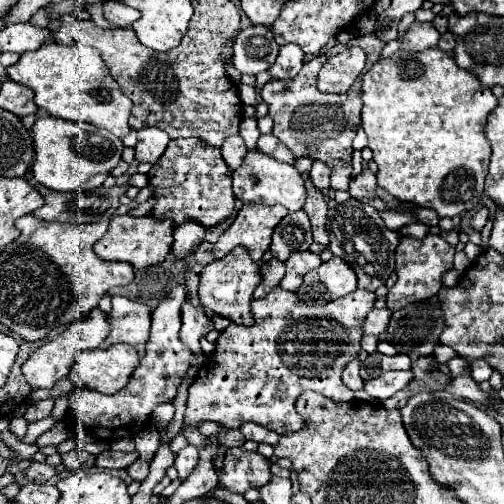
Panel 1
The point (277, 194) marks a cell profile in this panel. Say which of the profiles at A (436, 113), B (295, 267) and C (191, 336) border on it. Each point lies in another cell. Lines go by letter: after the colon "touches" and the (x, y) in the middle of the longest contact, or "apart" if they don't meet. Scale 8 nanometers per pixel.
A: apart
B: apart
C: apart

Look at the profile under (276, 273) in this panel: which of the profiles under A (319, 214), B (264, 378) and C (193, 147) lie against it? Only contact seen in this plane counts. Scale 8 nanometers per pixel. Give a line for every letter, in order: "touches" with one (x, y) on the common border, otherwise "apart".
A: apart
B: touches (266, 294)
C: apart

